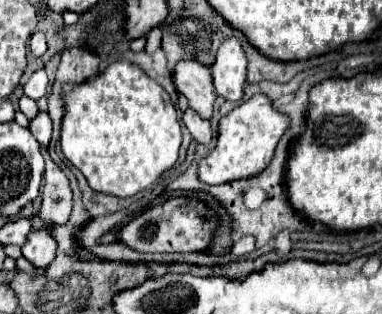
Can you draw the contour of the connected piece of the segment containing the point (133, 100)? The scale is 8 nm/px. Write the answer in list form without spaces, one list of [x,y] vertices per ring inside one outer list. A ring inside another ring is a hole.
[[[116,61],[104,73],[88,79],[82,85],[66,85],[64,101],[66,113],[62,119],[60,145],[66,159],[82,171],[94,191],[110,193],[116,197],[136,195],[138,191],[148,189],[164,171],[172,169],[178,161],[182,131],[176,117],[174,101],[138,65],[128,61]]]

